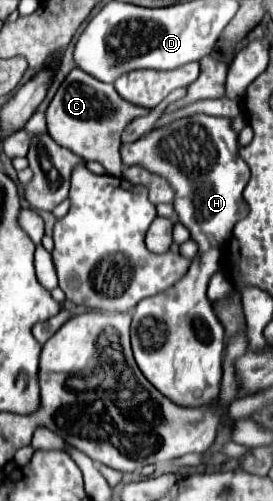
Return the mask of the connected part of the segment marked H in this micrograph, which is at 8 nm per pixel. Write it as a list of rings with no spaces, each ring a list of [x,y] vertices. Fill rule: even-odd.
[[[195,114],[153,130],[137,142],[121,144],[121,158],[125,166],[141,164],[169,180],[175,188],[173,206],[179,214],[179,222],[173,227],[173,242],[182,244],[190,238],[191,232],[191,238],[199,244],[199,252],[187,276],[171,290],[145,298],[135,308],[131,344],[137,366],[161,394],[179,406],[213,402],[221,382],[225,328],[207,300],[207,284],[221,266],[223,242],[233,234],[235,222],[249,210],[243,200],[249,166],[239,156],[237,132],[231,128],[231,118]]]

